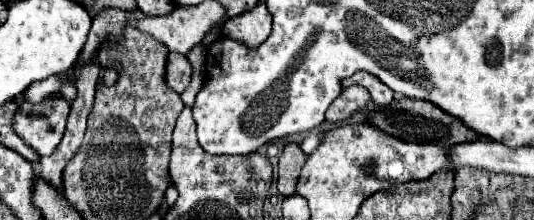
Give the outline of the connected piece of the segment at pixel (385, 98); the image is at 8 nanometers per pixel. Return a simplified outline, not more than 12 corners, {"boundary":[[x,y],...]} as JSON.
{"boundary":[[367,72],[342,80],[343,88],[361,84],[379,108],[395,100],[393,90]]}

